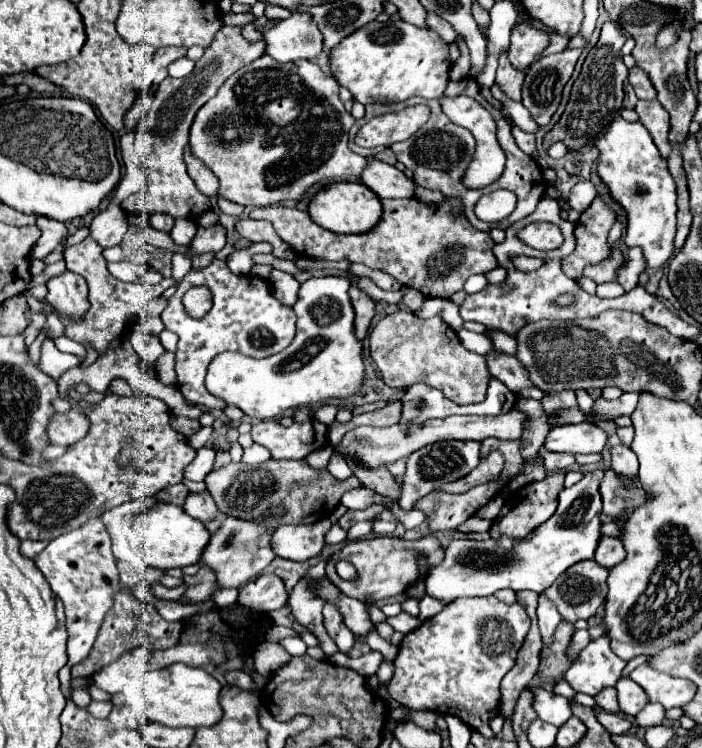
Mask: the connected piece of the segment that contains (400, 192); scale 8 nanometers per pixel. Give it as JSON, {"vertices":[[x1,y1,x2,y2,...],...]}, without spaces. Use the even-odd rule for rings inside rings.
{"vertices":[[367,156,367,168,361,174,361,182,379,198,413,198,415,182,395,166,379,162,375,156]]}

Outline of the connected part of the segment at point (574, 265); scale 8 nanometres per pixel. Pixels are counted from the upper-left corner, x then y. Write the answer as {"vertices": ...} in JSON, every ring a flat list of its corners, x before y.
{"vertices":[[595,198,575,224,575,250,563,258,562,270,571,279,579,280,587,264,597,264,609,256,607,234,615,224,615,214]]}

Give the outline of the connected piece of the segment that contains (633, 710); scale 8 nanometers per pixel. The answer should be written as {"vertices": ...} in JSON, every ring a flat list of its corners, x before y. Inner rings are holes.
{"vertices":[[621,678,615,686,617,690,617,702,619,710,625,716,635,716,645,704,647,704,647,694,639,684,635,684,631,678]]}

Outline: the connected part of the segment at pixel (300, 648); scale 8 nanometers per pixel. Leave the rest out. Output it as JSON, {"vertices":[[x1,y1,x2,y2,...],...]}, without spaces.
{"vertices":[[286,637,279,642,292,657,303,656,308,646,300,637]]}

